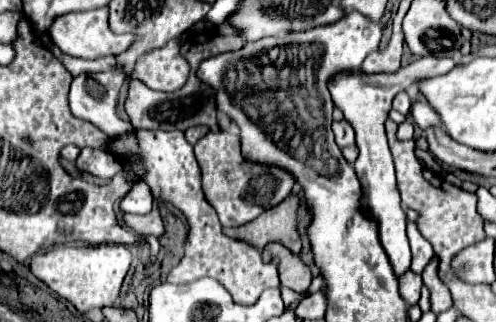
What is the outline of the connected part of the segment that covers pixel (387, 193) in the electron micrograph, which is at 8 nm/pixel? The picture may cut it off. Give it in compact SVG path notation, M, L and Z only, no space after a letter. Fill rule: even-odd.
M420 58L420 60L400 68L394 74L364 74L362 70L354 70L354 72L338 72L328 80L328 90L332 94L334 106L338 106L344 112L344 118L356 130L356 144L360 148L360 156L354 164L354 170L356 170L360 190L362 190L358 210L362 210L364 216L374 218L374 222L378 222L380 244L382 244L396 276L402 276L410 270L412 254L410 254L408 236L406 236L406 212L400 206L400 192L396 186L394 162L392 162L392 154L388 150L384 122L388 120L392 100L400 90L408 90L412 84L420 82L422 78L426 80L426 78L446 74L454 66L456 66L456 62L450 58Z

